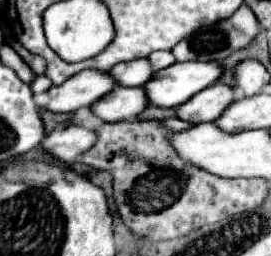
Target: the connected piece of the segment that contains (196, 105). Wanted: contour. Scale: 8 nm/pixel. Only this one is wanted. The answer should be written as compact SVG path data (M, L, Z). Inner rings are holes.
M213 84L211 88L205 88L205 92L199 92L193 96L193 100L187 100L185 104L177 106L177 116L187 122L213 122L217 116L223 114L223 110L235 100L235 90L227 84Z

